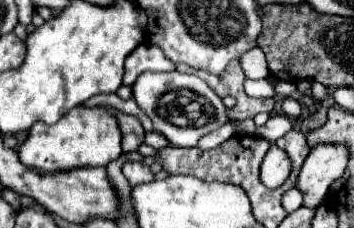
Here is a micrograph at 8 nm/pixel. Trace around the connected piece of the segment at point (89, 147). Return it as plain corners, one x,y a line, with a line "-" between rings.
79,106
67,112
67,116
63,116
63,120
59,120
57,124
35,124
35,128
31,128
27,140
19,148
19,158
31,168
55,172
83,166
107,166
121,152
121,128
117,116
103,106

